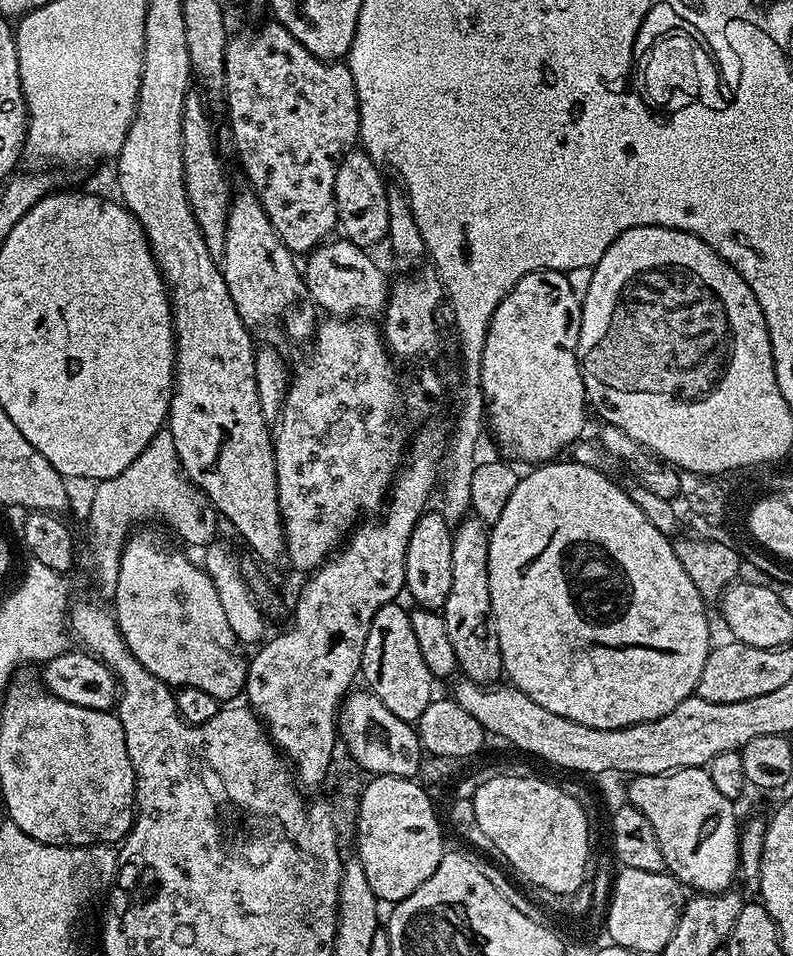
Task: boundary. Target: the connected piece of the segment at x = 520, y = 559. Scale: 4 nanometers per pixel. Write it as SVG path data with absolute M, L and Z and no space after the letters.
M545 462L533 467L529 476L521 475L518 486L514 486L514 494L502 510L502 518L498 518L498 522L490 528L490 606L498 634L498 646L502 650L504 676L512 679L509 680L511 687L525 692L530 699L538 702L538 706L550 710L550 714L570 718L582 726L628 728L631 724L657 720L670 714L670 710L693 695L698 678L702 678L702 666L706 666L710 651L708 616L704 613L706 601L698 594L694 582L690 582L690 574L682 570L682 562L678 562L678 554L674 554L672 549L672 540L664 536L662 530L657 530L650 523L650 518L638 510L638 506L634 506L634 502L613 477L603 476L590 466L560 463Z

